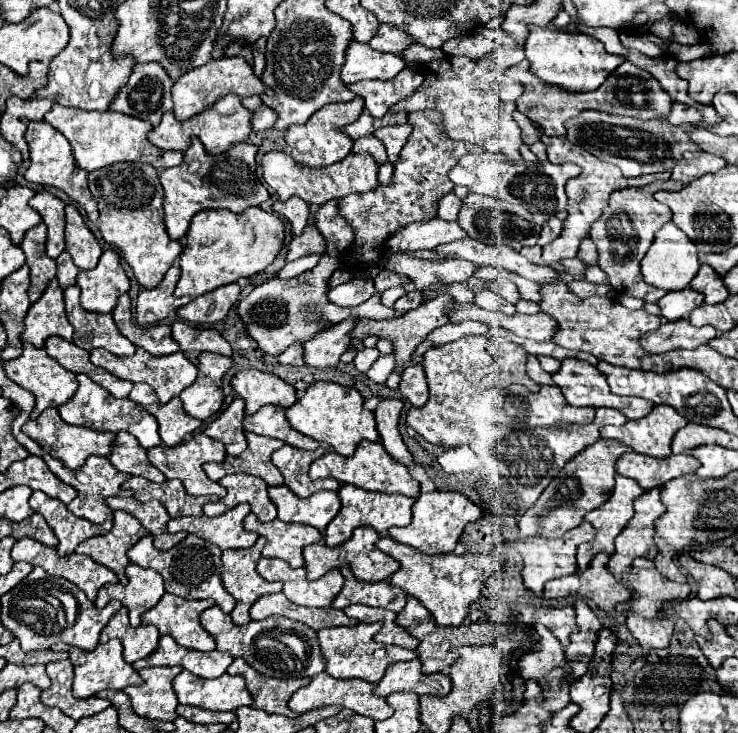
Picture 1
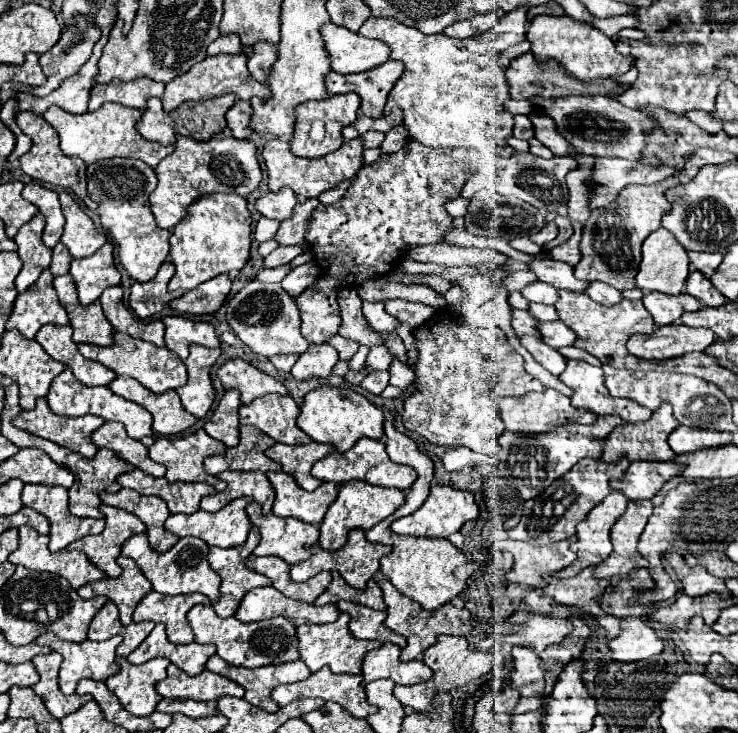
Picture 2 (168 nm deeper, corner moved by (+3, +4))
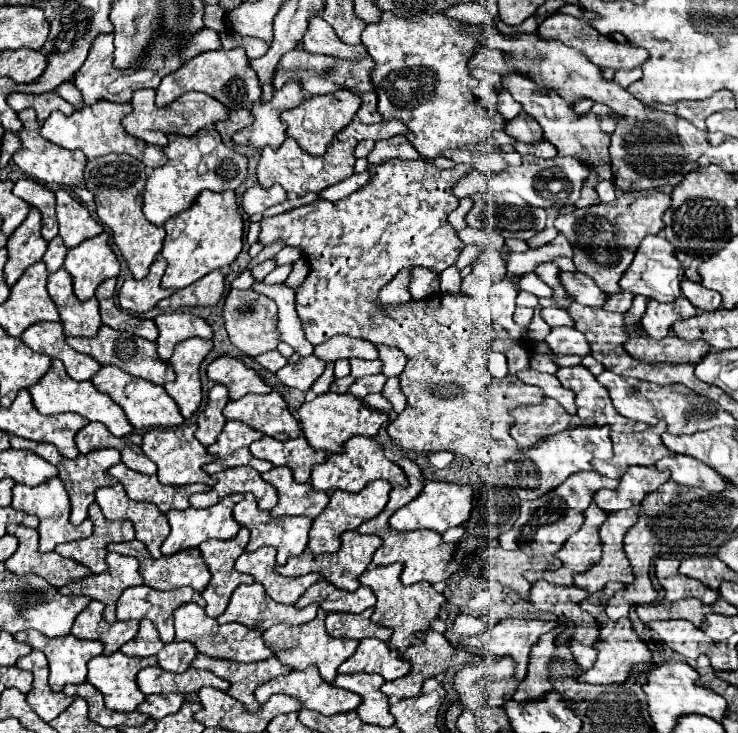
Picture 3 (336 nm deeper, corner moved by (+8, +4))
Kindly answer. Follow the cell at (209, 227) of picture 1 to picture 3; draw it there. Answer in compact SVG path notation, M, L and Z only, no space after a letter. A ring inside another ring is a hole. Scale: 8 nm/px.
M232 190L202 192L188 210L166 220L164 230L166 238L160 254L166 258L168 268L162 278L162 288L172 288L172 290L186 288L192 282L206 276L208 272L232 264L242 250L244 224Z

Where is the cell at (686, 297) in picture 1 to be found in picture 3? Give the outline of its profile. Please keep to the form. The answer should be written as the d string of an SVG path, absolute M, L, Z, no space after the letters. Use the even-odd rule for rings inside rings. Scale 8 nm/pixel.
M678 298L670 304L658 304L650 300L642 318L642 326L650 338L660 340L670 334L670 328L674 322L686 320L694 314L696 314L696 308L686 298Z

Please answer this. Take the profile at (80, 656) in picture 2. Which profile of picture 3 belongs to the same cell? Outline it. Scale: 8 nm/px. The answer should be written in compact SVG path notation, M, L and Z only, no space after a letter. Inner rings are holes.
M26 630L26 632L16 632L14 638L46 654L50 664L50 688L54 692L62 692L64 684L86 682L88 660L102 654L104 650L102 642L78 640L72 634L48 638L42 636L40 632Z

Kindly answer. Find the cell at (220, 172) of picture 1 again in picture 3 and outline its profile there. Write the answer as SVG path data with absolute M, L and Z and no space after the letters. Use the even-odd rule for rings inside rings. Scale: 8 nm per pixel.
M202 128L190 138L170 134L168 140L170 142L164 148L168 162L162 168L152 170L152 174L148 176L142 202L144 216L156 226L162 226L174 214L188 210L202 190L212 192L236 190L246 178L246 164L248 164L248 160L242 154L222 144L220 134L216 130Z

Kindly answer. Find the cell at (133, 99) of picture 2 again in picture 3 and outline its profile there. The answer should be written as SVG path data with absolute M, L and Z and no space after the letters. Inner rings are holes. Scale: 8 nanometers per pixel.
M64 82L64 84L60 84L56 90L52 90L52 92L56 92L56 94L60 94L66 102L70 102L74 108L82 108L84 104L82 104L82 98L80 98L80 94L78 94L78 88L72 84L72 82Z

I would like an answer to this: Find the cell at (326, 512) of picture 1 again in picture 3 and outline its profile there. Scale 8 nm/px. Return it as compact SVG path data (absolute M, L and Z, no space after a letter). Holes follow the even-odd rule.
M288 466L272 468L262 474L278 490L278 504L270 510L274 518L280 516L308 516L316 518L328 504L328 494L314 490L308 482L300 484L294 480Z

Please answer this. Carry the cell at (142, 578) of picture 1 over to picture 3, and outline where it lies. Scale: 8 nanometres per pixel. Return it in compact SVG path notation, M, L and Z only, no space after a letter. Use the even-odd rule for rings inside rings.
M108 552L106 556L108 570L102 574L90 574L82 580L74 580L68 586L58 588L58 592L66 596L88 596L92 600L98 600L104 604L104 620L106 622L116 622L116 600L120 594L130 588L130 586L140 586L142 576L138 574L138 560L122 554Z

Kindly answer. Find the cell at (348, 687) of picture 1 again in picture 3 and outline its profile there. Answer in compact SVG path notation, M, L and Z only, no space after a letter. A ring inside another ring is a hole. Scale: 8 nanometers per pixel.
M310 666L306 670L292 670L290 674L286 676L276 676L274 680L262 684L256 688L254 696L258 700L258 704L264 704L272 694L288 694L288 696L294 696L298 698L298 702L302 704L302 708L308 708L308 710L316 710L324 716L332 716L332 714L340 714L340 712L350 712L350 710L356 710L358 704L360 704L360 696L350 692L350 690L344 690L344 688L336 688L328 682L324 682L320 676L318 676L318 668Z

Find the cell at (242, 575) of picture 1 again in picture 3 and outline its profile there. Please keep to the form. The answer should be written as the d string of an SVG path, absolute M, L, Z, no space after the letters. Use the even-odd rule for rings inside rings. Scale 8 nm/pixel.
M242 526L240 532L236 534L236 538L232 538L232 540L224 540L224 542L208 540L198 546L198 550L202 552L206 564L212 572L210 584L202 590L202 596L206 600L206 614L210 618L218 618L226 610L232 592L240 584L254 582L254 578L250 574L240 574L234 570L234 562L244 552L248 538L250 538L250 530Z

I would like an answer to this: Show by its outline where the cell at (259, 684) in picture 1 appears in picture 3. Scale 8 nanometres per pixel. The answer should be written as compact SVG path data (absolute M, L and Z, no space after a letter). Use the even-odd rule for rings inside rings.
M198 654L192 660L194 668L202 668L206 666L206 670L214 672L220 678L226 678L230 682L228 694L242 702L244 708L248 708L250 712L256 712L260 708L260 704L254 698L254 690L256 686L280 676L280 674L288 674L292 668L284 666L278 658L270 656L268 660L260 660L260 662L252 662L252 664L244 664L244 662L230 662L230 660L218 660L218 658L210 658L210 656L202 656Z

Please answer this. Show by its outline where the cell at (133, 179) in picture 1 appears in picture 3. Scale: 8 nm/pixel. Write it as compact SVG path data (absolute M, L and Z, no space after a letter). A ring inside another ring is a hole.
M106 154L100 158L88 160L84 170L84 180L88 190L94 194L96 214L100 222L112 232L112 240L118 246L134 278L142 280L164 242L164 228L154 226L142 214L146 166L140 160L126 154Z

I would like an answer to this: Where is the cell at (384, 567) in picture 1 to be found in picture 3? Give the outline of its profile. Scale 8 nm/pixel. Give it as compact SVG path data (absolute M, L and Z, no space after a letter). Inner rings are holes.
M356 530L352 532L344 532L342 534L342 548L336 554L312 554L312 552L302 552L300 556L292 556L288 560L288 564L284 566L276 566L276 572L282 576L304 576L310 572L318 572L324 580L328 580L330 584L334 584L340 590L356 590L360 586L358 576L368 568L368 564L372 562L374 552L378 550L378 546L382 544L380 536L374 534L360 534Z

